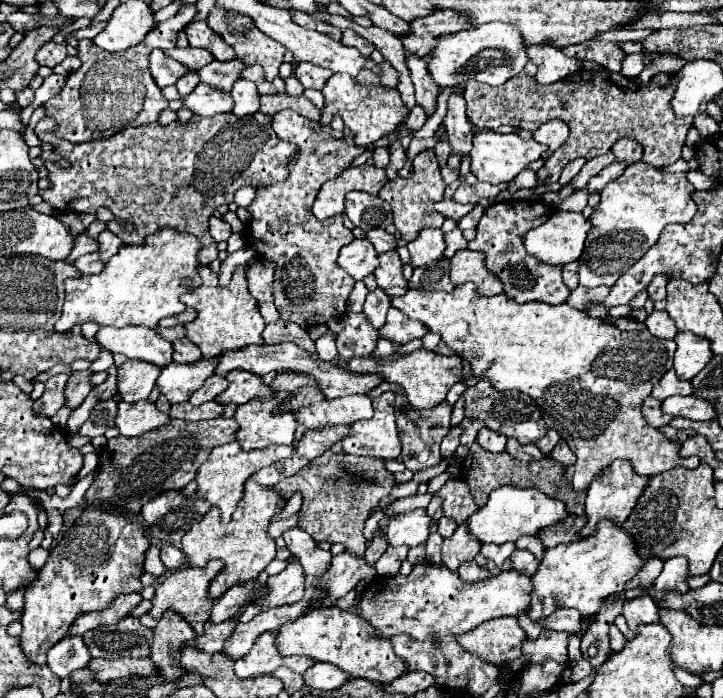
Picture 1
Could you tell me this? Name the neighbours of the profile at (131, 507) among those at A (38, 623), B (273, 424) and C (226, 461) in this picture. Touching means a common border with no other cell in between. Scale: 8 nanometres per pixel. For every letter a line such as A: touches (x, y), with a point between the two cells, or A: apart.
A: touches (111, 513)
B: touches (236, 429)
C: touches (208, 457)

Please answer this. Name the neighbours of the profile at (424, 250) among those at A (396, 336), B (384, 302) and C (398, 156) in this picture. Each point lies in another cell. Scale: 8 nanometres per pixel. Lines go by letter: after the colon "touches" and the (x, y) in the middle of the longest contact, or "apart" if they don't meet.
A: apart
B: apart
C: apart

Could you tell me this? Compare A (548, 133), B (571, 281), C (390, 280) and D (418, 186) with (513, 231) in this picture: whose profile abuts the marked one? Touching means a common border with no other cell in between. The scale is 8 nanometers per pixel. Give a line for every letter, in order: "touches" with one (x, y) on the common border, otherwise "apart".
A: apart
B: touches (562, 279)
C: apart
D: apart

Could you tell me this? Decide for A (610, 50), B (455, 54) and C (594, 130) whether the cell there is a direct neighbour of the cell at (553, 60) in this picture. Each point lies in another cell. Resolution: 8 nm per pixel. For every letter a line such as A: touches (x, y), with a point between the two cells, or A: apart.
A: touches (569, 56)
B: touches (526, 54)
C: touches (548, 83)

